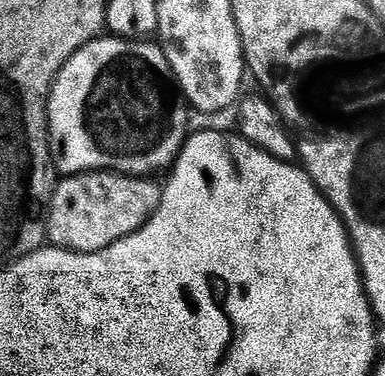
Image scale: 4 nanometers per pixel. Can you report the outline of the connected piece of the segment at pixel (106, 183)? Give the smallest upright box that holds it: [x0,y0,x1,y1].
[46,171,162,253]

